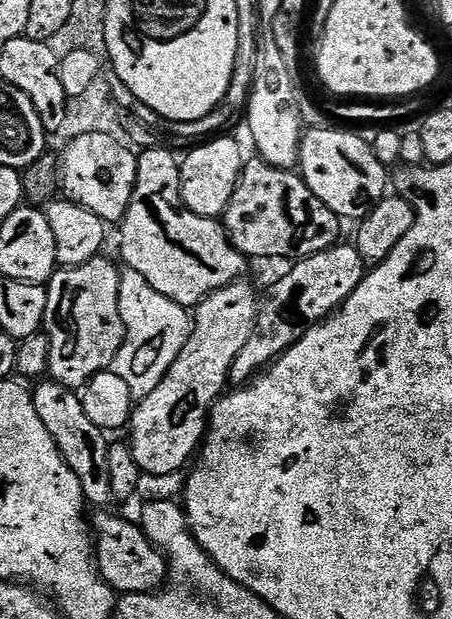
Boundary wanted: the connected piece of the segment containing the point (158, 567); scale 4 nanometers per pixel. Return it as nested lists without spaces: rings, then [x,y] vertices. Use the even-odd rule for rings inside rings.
[[[98,511],[92,517],[92,540],[98,574],[107,581],[115,594],[148,593],[167,584],[168,562],[161,549],[157,549],[142,530],[141,524],[125,521],[110,511]]]

